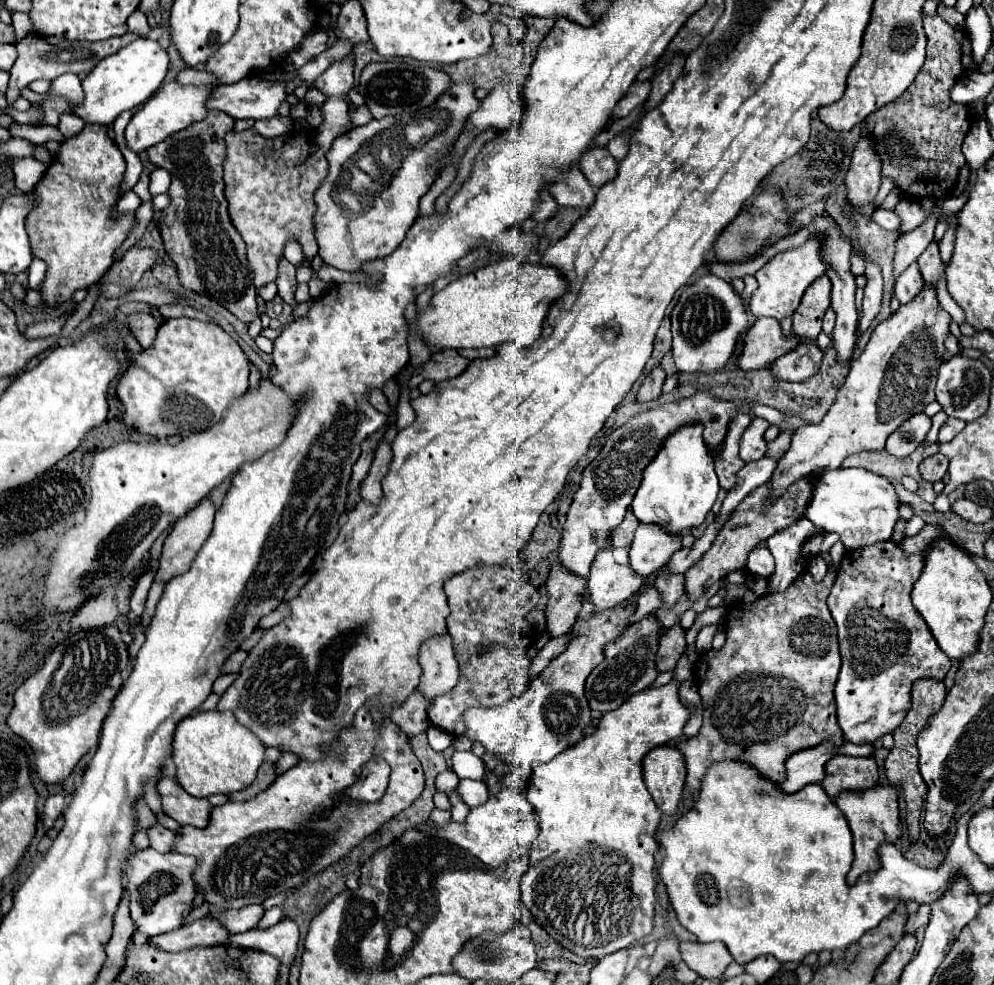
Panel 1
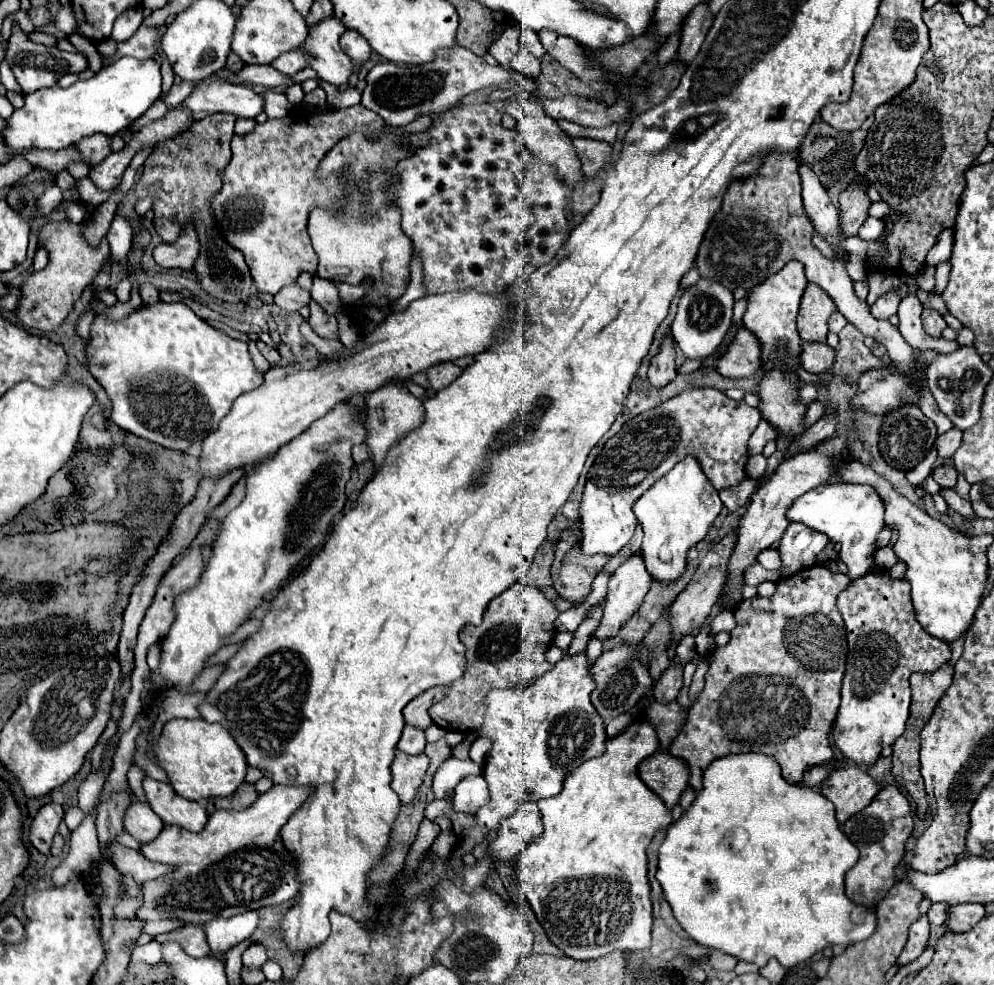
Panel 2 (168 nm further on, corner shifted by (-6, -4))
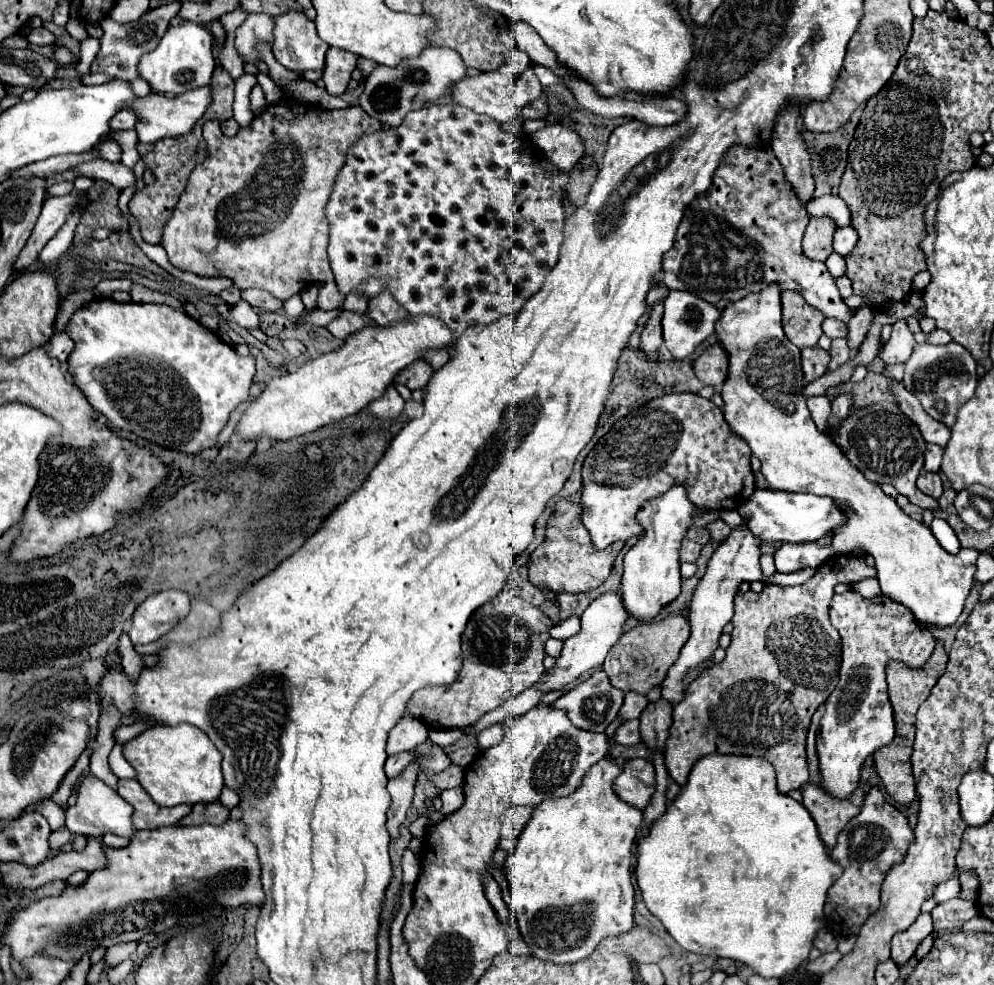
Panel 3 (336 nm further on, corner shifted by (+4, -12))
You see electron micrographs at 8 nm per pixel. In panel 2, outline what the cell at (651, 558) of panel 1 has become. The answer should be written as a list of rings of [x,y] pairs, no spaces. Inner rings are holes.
[[[639,554],[627,558],[619,568],[617,572],[611,576],[609,584],[607,584],[607,594],[605,594],[605,606],[603,606],[603,616],[599,620],[599,626],[591,632],[593,638],[605,642],[605,640],[611,640],[619,634],[619,630],[627,624],[627,620],[631,620],[631,616],[635,616],[643,604],[643,598],[645,594],[649,592],[649,586],[651,586],[651,576],[647,574],[647,568],[645,568],[645,562]]]

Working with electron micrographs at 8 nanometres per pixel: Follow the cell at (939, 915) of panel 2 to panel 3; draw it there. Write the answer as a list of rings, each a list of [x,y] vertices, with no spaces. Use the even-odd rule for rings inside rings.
[[[949,900],[945,904],[937,904],[931,910],[933,916],[933,928],[939,930],[953,930],[961,928],[967,920],[971,920],[977,914],[977,904],[973,900]]]

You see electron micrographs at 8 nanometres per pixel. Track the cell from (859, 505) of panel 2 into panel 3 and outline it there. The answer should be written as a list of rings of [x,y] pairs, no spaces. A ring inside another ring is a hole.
[[[755,490],[747,504],[739,506],[739,514],[751,528],[751,532],[763,542],[817,542],[819,538],[833,534],[847,524],[847,514],[829,496],[801,494],[801,492],[775,492]]]

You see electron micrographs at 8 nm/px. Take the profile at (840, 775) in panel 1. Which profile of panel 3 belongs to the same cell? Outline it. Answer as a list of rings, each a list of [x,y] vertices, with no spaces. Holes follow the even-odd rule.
[[[817,784],[805,786],[803,806],[813,816],[819,826],[819,834],[829,848],[835,846],[841,828],[861,812],[861,806],[855,806],[849,798],[835,798]]]

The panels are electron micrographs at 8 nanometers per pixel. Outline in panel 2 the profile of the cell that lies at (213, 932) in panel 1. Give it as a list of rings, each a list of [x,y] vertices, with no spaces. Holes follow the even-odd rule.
[[[151,940],[149,944],[145,946],[137,946],[133,952],[131,952],[131,966],[133,964],[157,964],[161,960],[161,948],[159,948],[159,942]]]

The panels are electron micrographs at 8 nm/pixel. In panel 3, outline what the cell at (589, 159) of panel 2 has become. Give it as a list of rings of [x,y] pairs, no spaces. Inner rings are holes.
[[[549,124],[547,128],[533,132],[533,140],[545,152],[547,160],[561,172],[571,172],[585,152],[579,134],[561,124]]]

